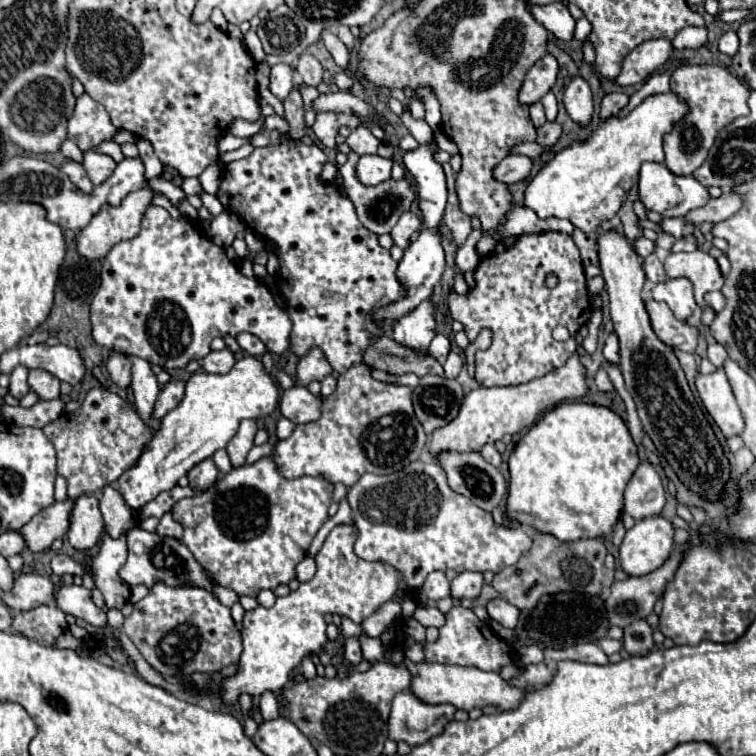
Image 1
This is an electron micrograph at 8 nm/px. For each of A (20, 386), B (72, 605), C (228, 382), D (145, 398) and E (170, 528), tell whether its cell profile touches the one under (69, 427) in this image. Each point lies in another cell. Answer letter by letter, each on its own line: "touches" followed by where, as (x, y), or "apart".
A: apart
B: apart
C: touches (136, 460)
D: touches (141, 417)
E: apart

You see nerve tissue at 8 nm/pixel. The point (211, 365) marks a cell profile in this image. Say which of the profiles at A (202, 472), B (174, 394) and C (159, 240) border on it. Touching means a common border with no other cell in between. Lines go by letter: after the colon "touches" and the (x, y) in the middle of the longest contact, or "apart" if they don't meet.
A: apart
B: apart
C: touches (205, 355)

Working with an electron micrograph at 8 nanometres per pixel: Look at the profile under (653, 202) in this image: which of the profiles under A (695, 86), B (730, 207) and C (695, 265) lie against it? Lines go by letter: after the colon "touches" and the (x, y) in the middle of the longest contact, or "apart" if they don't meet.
A: touches (675, 173)
B: touches (697, 208)
C: apart

